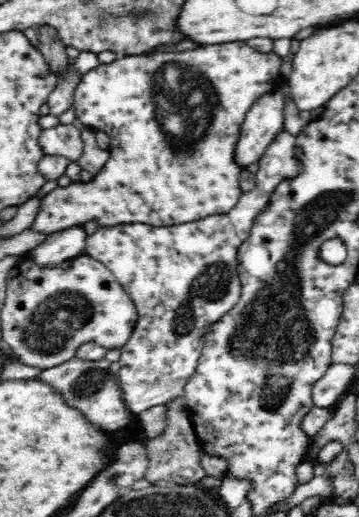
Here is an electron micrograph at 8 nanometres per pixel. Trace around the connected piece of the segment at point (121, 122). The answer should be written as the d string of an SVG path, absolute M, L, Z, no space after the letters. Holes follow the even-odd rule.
M239 41L239 42L232 42L232 43L227 43L227 44L226 44L226 45L211 45L211 46L204 46L204 48L202 48L202 47L199 47L199 48L196 48L196 50L186 50L186 51L184 51L184 52L174 52L174 53L170 53L170 52L164 52L164 53L160 53L160 52L154 52L154 53L150 53L150 52L148 52L148 53L144 53L144 54L140 54L140 55L134 55L134 56L130 56L130 55L126 55L126 56L121 56L121 55L119 55L119 56L118 56L118 59L117 59L117 60L116 60L116 61L114 61L114 62L112 62L112 63L111 63L111 64L100 64L100 66L98 66L98 67L97 67L97 68L96 68L96 69L93 69L93 70L90 70L90 71L89 71L89 72L88 72L88 73L87 73L87 74L86 74L86 75L84 75L84 76L83 76L83 78L82 78L82 80L81 80L81 81L80 81L80 82L79 82L79 83L78 83L78 84L77 84L77 85L76 85L76 88L75 88L75 92L74 92L74 98L73 98L73 108L74 108L74 110L75 110L75 111L76 111L76 116L77 116L77 117L76 117L76 118L77 118L77 119L78 119L78 120L79 120L79 121L80 121L80 122L81 122L81 123L82 123L82 124L84 124L84 125L87 125L87 126L88 126L88 127L89 127L89 128L91 128L91 129L93 129L93 130L94 130L94 131L97 131L97 130L102 130L102 132L106 132L106 134L108 134L108 136L109 136L109 139L110 139L110 140L111 140L111 141L110 141L110 142L109 142L109 148L108 148L108 149L109 149L109 158L108 158L108 160L106 160L106 161L107 161L107 162L106 162L106 165L105 165L105 166L104 166L104 167L103 167L103 168L102 168L102 170L100 170L100 172L98 172L98 174L96 174L96 175L94 175L94 176L92 176L92 180L91 180L91 181L88 181L88 182L87 182L87 183L78 183L78 182L70 182L70 184L64 184L64 185L62 185L62 184L61 184L61 185L60 185L60 186L58 186L58 187L56 187L56 188L55 188L55 189L53 189L53 190L52 190L52 191L50 191L50 192L49 192L49 193L47 193L47 194L46 194L46 195L44 195L44 196L43 196L43 197L42 197L42 198L41 198L41 201L40 201L40 204L39 204L39 211L38 211L38 214L37 214L37 215L36 215L36 218L35 218L35 219L34 219L34 222L33 222L33 223L32 223L32 224L31 224L31 227L30 227L30 228L29 228L29 229L30 229L30 230L35 230L35 231L36 231L36 232L39 232L39 233L40 233L40 234L48 234L48 235L50 235L50 234L52 234L52 232L60 232L60 230L66 230L66 228L72 228L72 226L84 226L84 224L86 224L86 222L90 222L90 220L96 220L96 222L97 222L97 223L98 223L98 226L116 226L116 224L134 224L134 223L136 223L136 222L138 222L138 223L142 223L142 224L148 224L148 225L150 225L150 226L174 226L174 225L176 225L176 224L186 224L186 222L196 222L196 220L200 220L200 218L206 218L206 217L208 217L208 216L212 216L212 215L216 215L216 214L226 214L226 213L227 213L227 212L230 212L230 210L232 210L232 208L234 208L234 206L236 206L236 204L238 204L238 202L239 202L239 200L240 200L240 196L242 196L242 194L243 194L243 191L242 191L242 188L241 188L241 187L240 187L240 173L241 173L241 172L242 172L242 171L243 171L243 170L245 170L245 168L241 168L241 167L240 167L240 166L239 166L239 165L238 165L238 164L237 164L237 163L236 163L236 159L234 159L234 148L236 148L236 142L238 142L238 138L239 138L239 136L240 136L240 128L241 128L241 126L242 126L242 124L243 124L243 122L244 122L244 119L245 119L245 116L246 116L246 113L248 113L248 112L249 112L249 111L250 111L250 108L251 108L251 107L252 107L252 106L253 106L253 105L254 105L254 102L256 102L256 100L257 100L257 99L258 99L258 98L260 98L260 96L263 96L263 95L264 95L264 94L266 94L266 93L268 93L268 92L272 92L272 91L273 91L273 90L274 90L274 89L275 89L275 86L277 86L277 85L278 85L278 84L279 84L279 80L280 80L280 79L281 79L281 73L280 73L280 67L281 67L281 66L282 66L282 63L283 63L283 59L282 59L282 58L281 58L281 57L280 57L280 56L279 56L279 55L278 55L278 54L275 54L275 53L274 53L274 52L272 52L272 51L271 51L271 52L270 52L270 53L260 53L260 52L257 52L257 51L255 51L255 50L254 50L254 48L250 48L250 46L248 46L248 44L247 44L247 42L243 42L243 41ZM168 62L172 62L172 74L162 74L162 70L160 70L160 68L162 68L162 66L164 66L164 64L168 64Z

